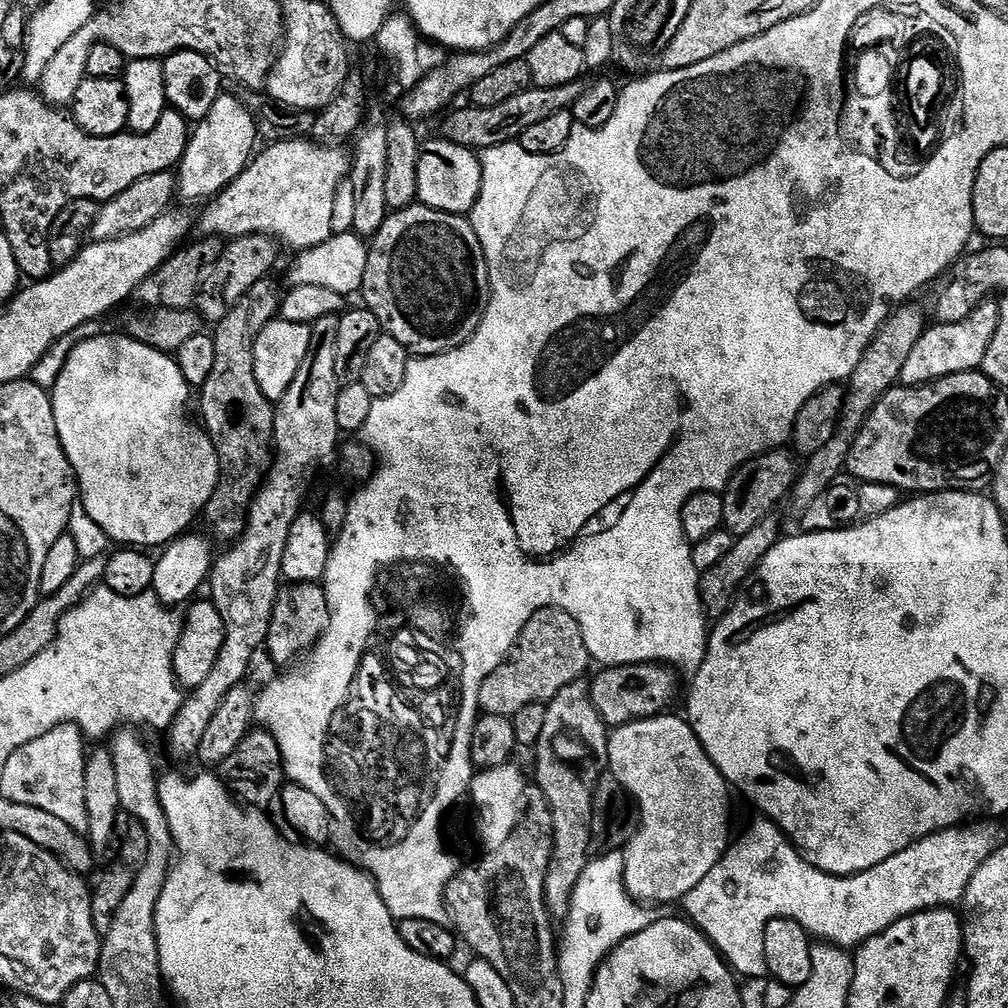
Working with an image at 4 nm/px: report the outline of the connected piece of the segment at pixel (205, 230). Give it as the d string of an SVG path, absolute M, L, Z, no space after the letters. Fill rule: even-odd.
M280 138L272 142L264 153L261 151L249 163L234 183L207 205L209 208L204 217L198 220L198 228L205 237L219 236L234 241L243 236L270 236L281 245L289 244L295 250L303 250L321 246L334 235L334 198L340 185L349 179L354 167L353 157L347 156L340 146L321 144L311 138L296 139L300 138Z

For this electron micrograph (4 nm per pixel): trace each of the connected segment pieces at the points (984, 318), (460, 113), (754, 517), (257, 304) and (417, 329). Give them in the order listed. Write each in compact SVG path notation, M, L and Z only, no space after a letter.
M995 299L983 300L970 314L970 318L962 318L962 322L953 324L933 323L924 329L924 333L914 345L906 366L902 367L899 383L918 388L921 384L930 384L933 380L941 380L950 374L975 372L986 358L986 346L994 338L994 330L998 330L1000 306Z
M577 82L549 88L533 86L527 88L525 92L514 94L514 98L509 98L498 106L485 108L467 106L468 108L460 108L457 112L449 111L448 121L445 122L444 132L442 132L443 139L473 150L483 150L519 141L520 136L526 134L526 130L530 130L530 126L538 126L538 122L546 122L546 118L559 112L567 112L573 104L578 103L586 91L585 85L582 85L583 83Z
M773 450L755 456L749 464L743 464L728 483L722 495L724 498L724 528L733 537L745 536L754 526L777 511L776 507L789 499L796 485L798 464L792 461L793 453L788 450Z
M272 278L259 280L232 308L226 319L215 325L214 335L218 358L214 358L214 374L199 389L200 412L209 438L214 442L220 459L220 485L210 505L211 535L217 541L239 541L248 527L248 508L256 490L264 483L274 459L274 437L278 415L273 401L262 394L256 377L256 342L262 330L277 319L282 288Z
M419 202L410 208L393 211L371 237L363 296L365 305L380 311L381 329L387 335L398 338L413 357L436 356L452 348L461 348L478 330L488 309L488 299L492 297L488 263L482 242L472 229L471 219L460 214L439 212Z

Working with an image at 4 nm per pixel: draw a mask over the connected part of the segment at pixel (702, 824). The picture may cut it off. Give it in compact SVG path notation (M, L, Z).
M668 715L650 716L646 720L631 720L629 724L624 724L621 728L615 729L608 737L607 767L610 769L611 775L615 776L621 789L625 793L629 792L632 795L633 802L636 803L636 829L633 830L628 845L622 848L624 884L632 897L648 906L665 906L664 904L672 904L675 900L676 903L683 901L684 896L690 894L690 890L694 890L694 886L698 886L698 882L702 882L702 878L706 878L706 874L710 874L710 870L714 870L717 860L720 859L726 847L726 841L729 839L729 837L727 838L729 785L724 783L724 776L712 765L711 758L706 754L702 742L698 742L698 738L694 734L694 730L688 725L687 719L683 715Z

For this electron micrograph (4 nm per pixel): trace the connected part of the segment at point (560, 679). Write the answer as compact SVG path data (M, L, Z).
M544 608L532 615L521 631L515 648L482 684L480 712L490 716L511 717L522 706L552 700L566 686L581 679L590 665L580 624L557 608Z

